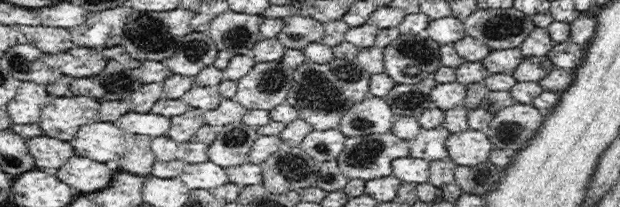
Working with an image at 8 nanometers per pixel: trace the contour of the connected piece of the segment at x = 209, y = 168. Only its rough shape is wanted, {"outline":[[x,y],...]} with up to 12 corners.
{"outline":[[211,160],[185,164],[179,176],[191,191],[229,182]]}

